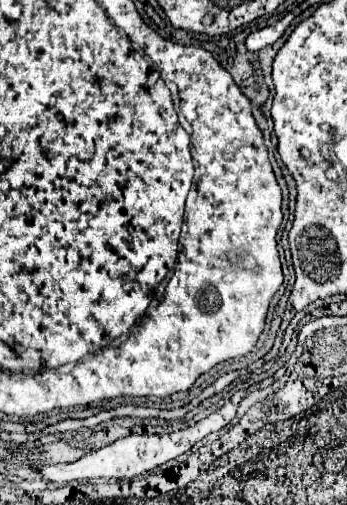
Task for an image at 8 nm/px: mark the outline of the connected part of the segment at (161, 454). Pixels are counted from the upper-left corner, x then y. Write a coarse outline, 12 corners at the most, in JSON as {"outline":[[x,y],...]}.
{"outline":[[244,392],[190,428],[130,434],[76,462],[42,466],[56,484],[134,478],[234,418]]}

